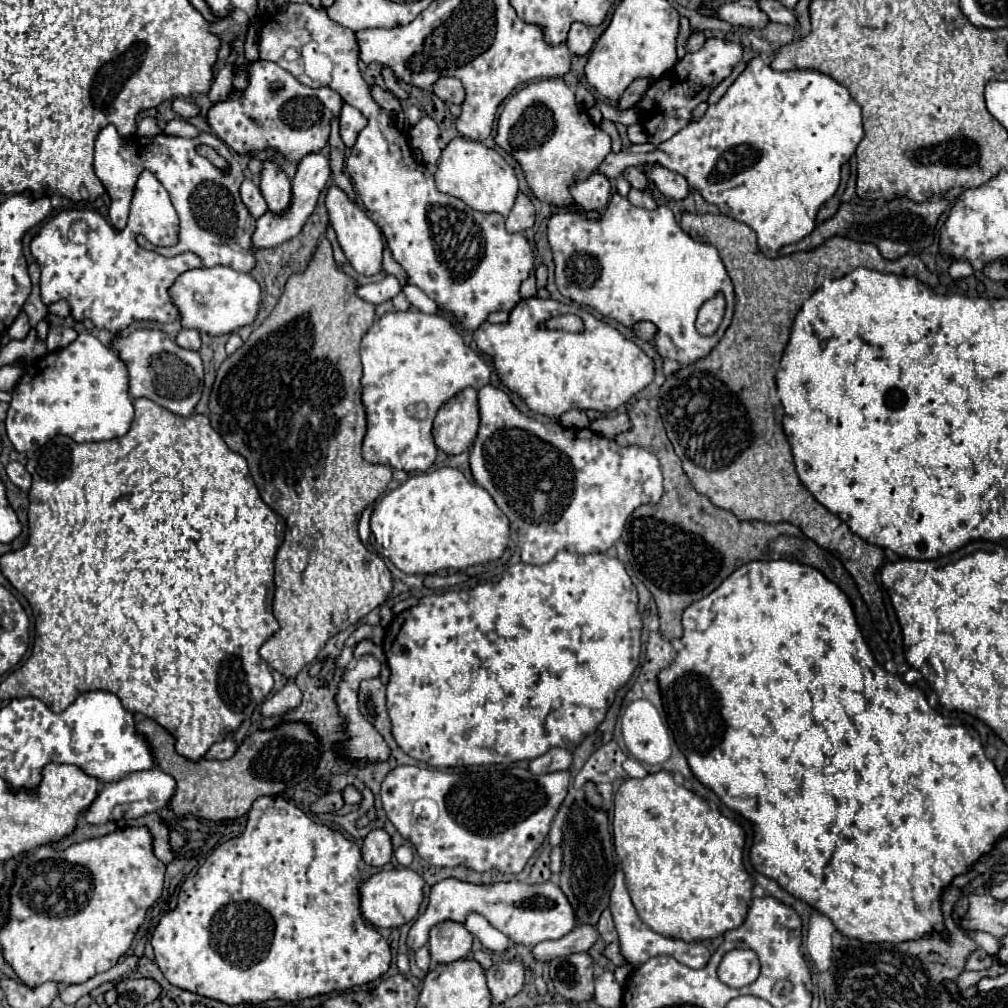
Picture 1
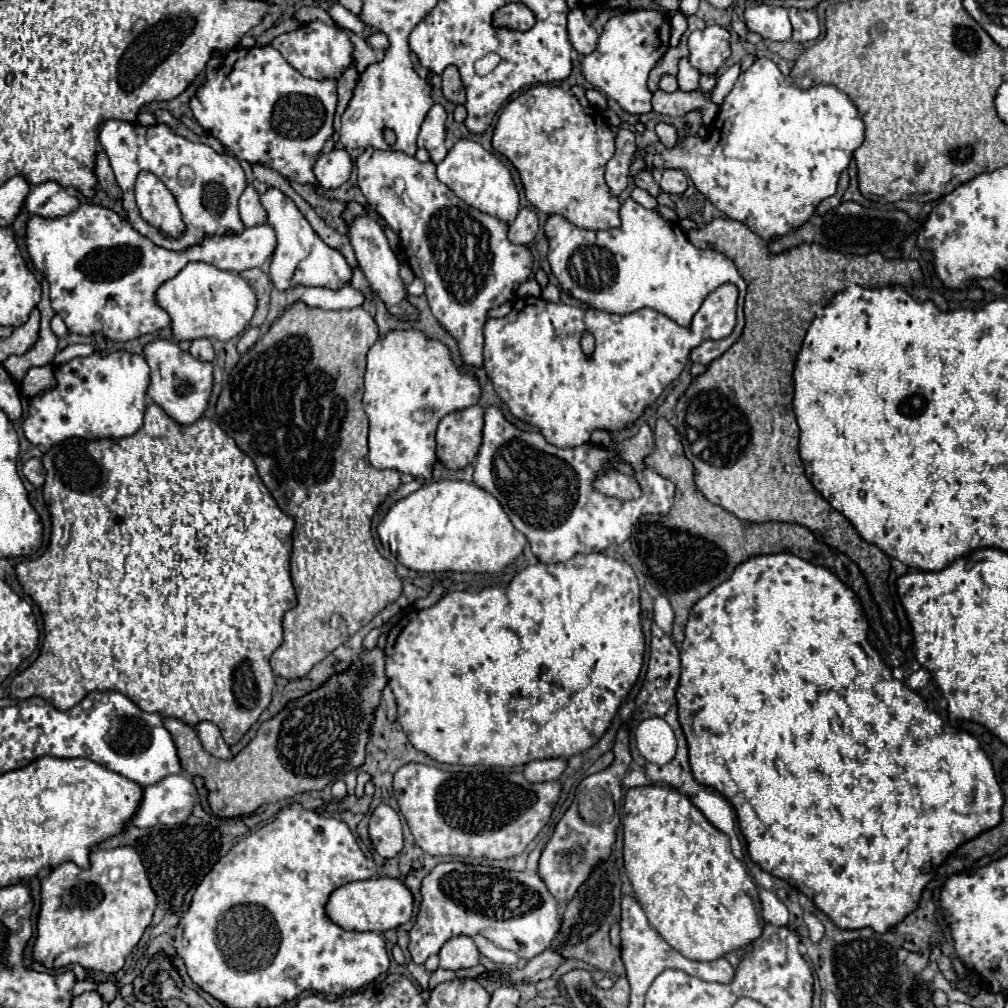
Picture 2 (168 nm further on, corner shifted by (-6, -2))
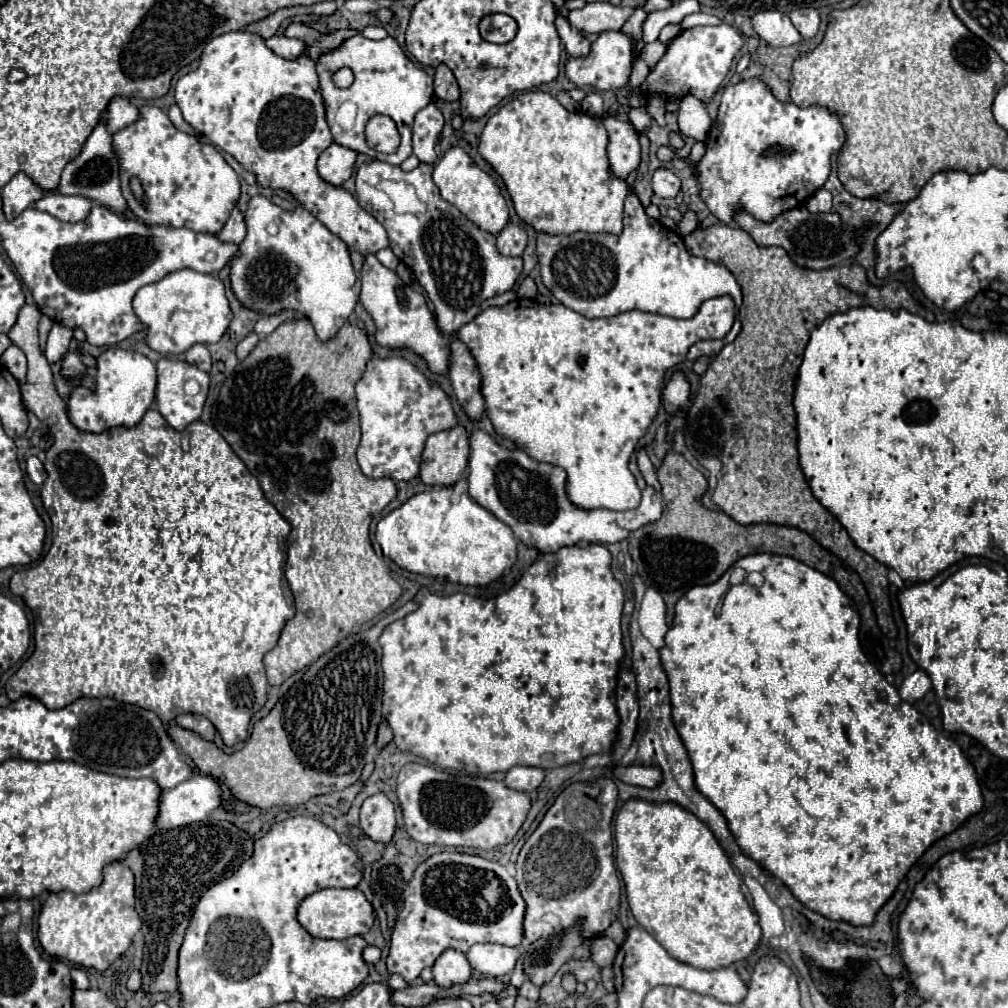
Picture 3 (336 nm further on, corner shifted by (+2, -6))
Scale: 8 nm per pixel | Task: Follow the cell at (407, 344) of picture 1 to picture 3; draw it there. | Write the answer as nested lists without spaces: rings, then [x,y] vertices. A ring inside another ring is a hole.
[[[372,358],[356,384],[356,400],[362,424],[358,464],[368,478],[412,480],[420,470],[420,456],[430,434],[456,426],[456,416],[446,392],[428,382],[404,358]]]

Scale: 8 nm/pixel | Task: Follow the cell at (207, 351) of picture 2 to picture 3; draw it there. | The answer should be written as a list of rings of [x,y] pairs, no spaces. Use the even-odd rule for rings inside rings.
[[[194,344],[188,352],[186,352],[186,362],[204,370],[204,372],[210,372],[210,366],[212,366],[212,360],[210,360],[210,352],[204,344]]]

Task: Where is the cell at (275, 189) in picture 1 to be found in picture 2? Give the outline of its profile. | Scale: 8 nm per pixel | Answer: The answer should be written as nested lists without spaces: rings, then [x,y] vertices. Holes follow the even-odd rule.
[[[268,188],[264,196],[260,196],[262,206],[268,212],[268,224],[276,230],[278,246],[272,254],[270,264],[270,278],[278,290],[286,290],[290,286],[328,286],[328,288],[342,288],[352,278],[352,268],[346,264],[344,256],[326,246],[320,236],[312,230],[304,214],[298,210],[298,206],[278,188]]]

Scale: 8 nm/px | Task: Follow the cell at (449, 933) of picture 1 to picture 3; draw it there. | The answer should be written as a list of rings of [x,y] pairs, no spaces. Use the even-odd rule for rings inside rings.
[[[446,950],[436,964],[432,966],[434,972],[434,982],[442,988],[454,986],[454,984],[466,984],[472,976],[472,968],[466,960],[466,956],[458,950]]]

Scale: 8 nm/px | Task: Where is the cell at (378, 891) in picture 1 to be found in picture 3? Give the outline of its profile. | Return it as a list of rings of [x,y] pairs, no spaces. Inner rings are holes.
[[[324,888],[310,896],[306,896],[298,904],[296,920],[300,926],[312,934],[314,938],[326,938],[326,940],[344,940],[350,936],[366,934],[372,928],[374,922],[374,910],[372,904],[366,900],[366,896],[358,888]]]

